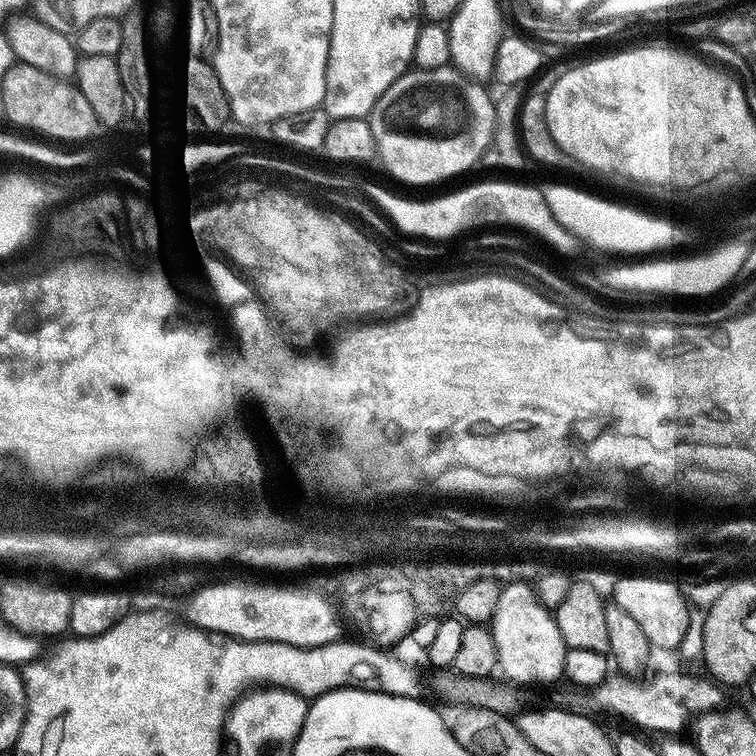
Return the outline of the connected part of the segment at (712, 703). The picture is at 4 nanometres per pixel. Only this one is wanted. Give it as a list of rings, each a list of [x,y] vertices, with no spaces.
[[[660,672],[657,676],[645,675],[643,678],[623,674],[609,675],[596,688],[587,693],[584,704],[589,713],[609,712],[629,720],[637,729],[660,734],[680,734],[695,716],[707,717],[715,713],[724,700],[725,689],[707,675],[691,676],[688,672]]]

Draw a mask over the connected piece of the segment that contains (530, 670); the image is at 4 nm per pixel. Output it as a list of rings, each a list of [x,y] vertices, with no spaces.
[[[505,583],[500,589],[498,610],[490,621],[494,646],[498,646],[498,668],[509,681],[521,686],[548,684],[564,674],[566,645],[555,615],[540,603],[531,583]]]

